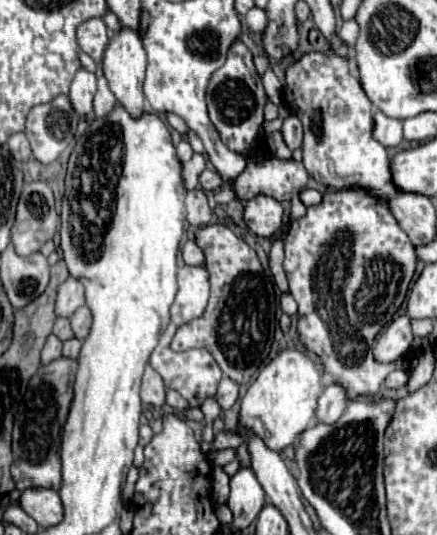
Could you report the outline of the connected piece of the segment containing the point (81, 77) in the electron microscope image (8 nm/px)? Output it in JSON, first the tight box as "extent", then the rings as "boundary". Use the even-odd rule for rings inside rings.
{"extent":[68,68,96,122],"boundary":[[[82,68],[76,74],[76,78],[72,80],[70,94],[68,94],[68,98],[74,106],[74,112],[80,116],[80,120],[86,120],[86,122],[96,120],[94,118],[94,106],[92,106],[94,94],[96,94],[96,76]]]}

